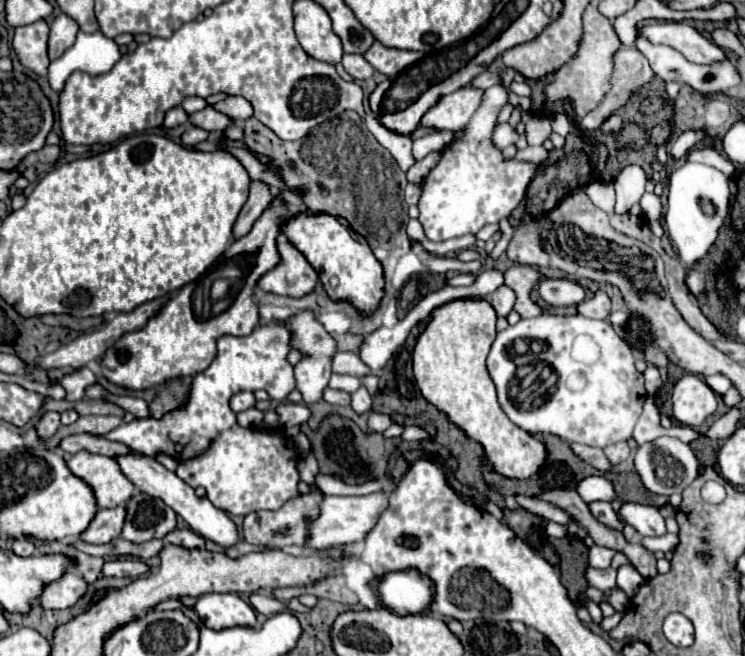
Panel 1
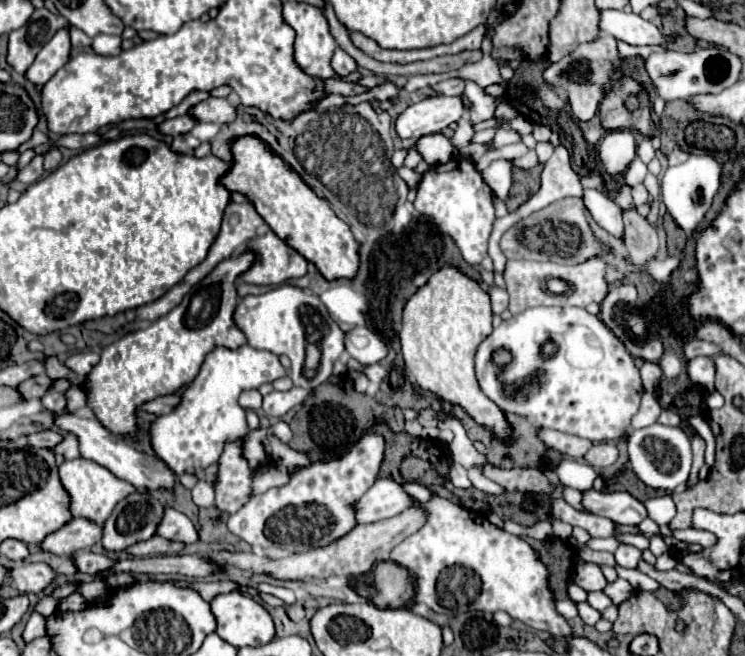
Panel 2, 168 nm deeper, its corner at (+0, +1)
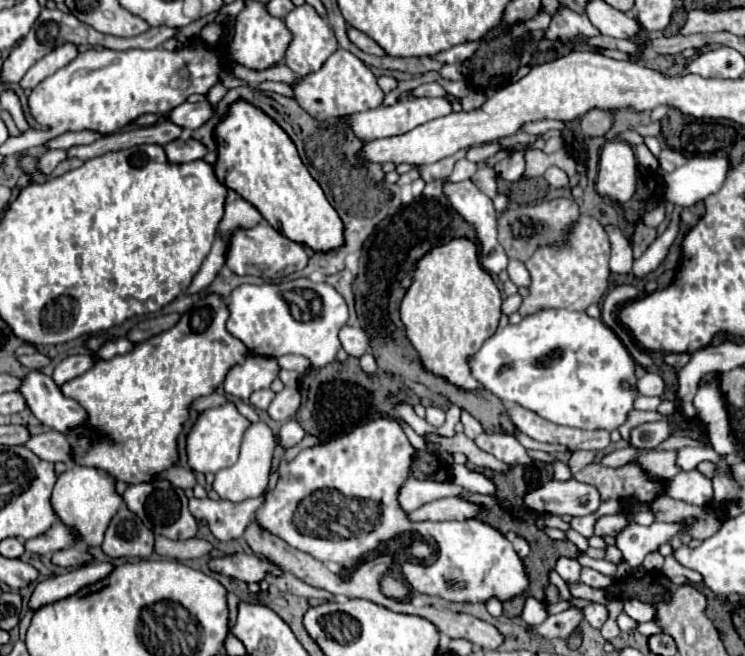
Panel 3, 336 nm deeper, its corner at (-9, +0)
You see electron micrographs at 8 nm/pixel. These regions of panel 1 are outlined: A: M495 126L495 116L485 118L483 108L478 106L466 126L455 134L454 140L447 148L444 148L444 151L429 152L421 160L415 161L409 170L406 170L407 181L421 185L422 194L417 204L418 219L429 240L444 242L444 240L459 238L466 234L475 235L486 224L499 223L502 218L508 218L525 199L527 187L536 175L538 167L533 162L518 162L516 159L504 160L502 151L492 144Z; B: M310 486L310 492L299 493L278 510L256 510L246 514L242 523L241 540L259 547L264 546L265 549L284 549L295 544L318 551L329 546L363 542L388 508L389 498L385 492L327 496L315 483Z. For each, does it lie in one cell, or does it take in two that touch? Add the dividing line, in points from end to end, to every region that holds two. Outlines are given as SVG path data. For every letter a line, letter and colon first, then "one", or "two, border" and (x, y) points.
A: two, border (442, 151), (439, 161), (426, 174), (421, 185)
B: two, border (325, 494), (320, 504), (318, 515), (307, 524), (306, 545)

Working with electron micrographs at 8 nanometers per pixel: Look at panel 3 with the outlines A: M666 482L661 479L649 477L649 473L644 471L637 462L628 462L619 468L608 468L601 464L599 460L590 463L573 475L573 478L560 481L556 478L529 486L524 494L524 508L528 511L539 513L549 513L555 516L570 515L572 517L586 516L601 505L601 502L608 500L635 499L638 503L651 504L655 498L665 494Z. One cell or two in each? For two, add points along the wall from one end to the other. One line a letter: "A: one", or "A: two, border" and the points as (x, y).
A: two, border (573, 478), (593, 485), (601, 501)

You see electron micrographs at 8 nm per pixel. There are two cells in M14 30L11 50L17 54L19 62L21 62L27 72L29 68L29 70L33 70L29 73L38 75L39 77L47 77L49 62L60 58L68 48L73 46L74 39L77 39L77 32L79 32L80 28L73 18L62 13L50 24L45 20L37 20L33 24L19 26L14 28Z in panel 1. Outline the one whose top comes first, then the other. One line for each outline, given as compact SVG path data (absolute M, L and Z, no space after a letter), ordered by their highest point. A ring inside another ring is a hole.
M64 13L59 14L50 23L48 37L48 58L50 61L60 58L68 48L73 46L79 30L77 22Z
M37 20L27 26L14 28L11 50L17 54L19 62L29 73L39 77L47 77L49 69L48 37L50 24L45 20Z

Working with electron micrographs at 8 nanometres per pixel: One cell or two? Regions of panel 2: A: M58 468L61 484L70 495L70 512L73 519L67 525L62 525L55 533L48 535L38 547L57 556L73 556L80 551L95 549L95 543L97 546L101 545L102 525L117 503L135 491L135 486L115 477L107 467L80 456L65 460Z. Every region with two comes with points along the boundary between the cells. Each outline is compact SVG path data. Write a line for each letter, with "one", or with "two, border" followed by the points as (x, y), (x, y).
A: two, border (73, 518), (85, 516), (101, 526)

